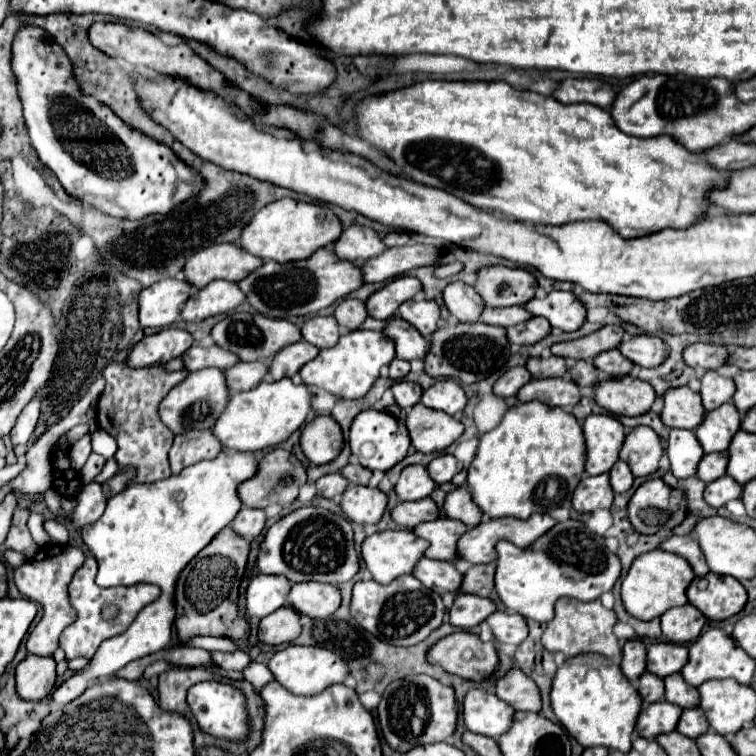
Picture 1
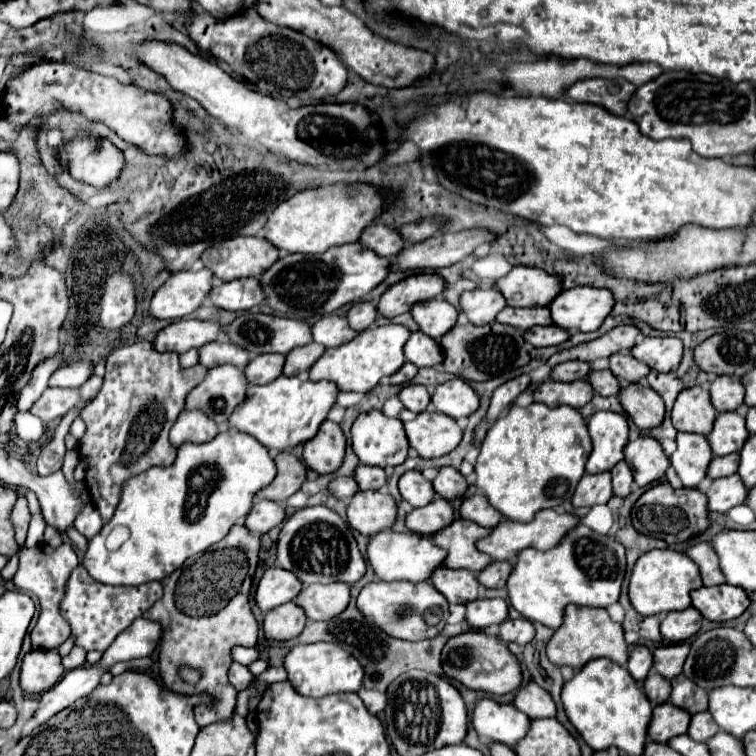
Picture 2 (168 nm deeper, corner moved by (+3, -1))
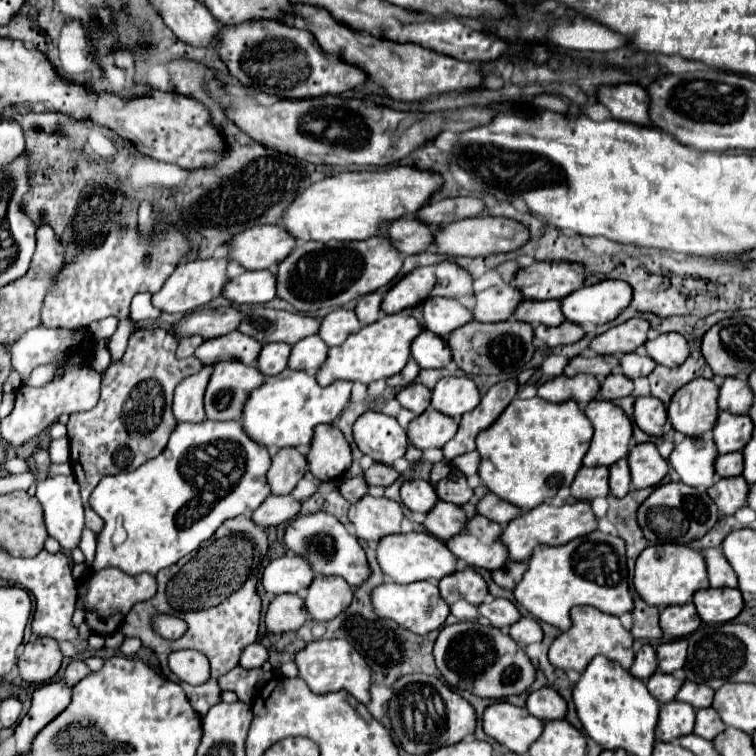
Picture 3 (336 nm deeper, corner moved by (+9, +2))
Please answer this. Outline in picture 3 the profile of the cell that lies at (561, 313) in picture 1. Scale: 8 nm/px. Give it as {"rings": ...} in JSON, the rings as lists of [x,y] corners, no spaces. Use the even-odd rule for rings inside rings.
{"rings":[[[602,280],[592,286],[584,286],[562,300],[562,312],[566,320],[578,324],[608,324],[632,300],[632,286],[624,280]]]}

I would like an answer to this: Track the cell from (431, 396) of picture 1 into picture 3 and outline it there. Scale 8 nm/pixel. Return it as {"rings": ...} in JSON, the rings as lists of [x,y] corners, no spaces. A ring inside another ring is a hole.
{"rings":[[[442,378],[432,390],[432,406],[448,416],[462,416],[480,404],[480,392],[468,378]]]}

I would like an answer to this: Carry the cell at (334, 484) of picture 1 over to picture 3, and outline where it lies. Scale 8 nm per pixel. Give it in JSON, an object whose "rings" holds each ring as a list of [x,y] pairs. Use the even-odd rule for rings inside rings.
{"rings":[[[356,476],[356,478],[350,478],[350,480],[344,480],[344,484],[338,488],[340,494],[350,500],[350,502],[358,502],[362,496],[368,494],[368,484],[362,476]]]}

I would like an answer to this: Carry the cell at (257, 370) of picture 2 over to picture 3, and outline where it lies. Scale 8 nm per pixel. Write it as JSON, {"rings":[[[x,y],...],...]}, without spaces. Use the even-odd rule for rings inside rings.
{"rings":[[[278,342],[278,344],[266,344],[258,356],[258,368],[262,370],[264,376],[276,376],[288,366],[290,358],[290,344]]]}

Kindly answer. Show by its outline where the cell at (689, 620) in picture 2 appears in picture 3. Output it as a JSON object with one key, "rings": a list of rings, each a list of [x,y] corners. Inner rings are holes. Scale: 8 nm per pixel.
{"rings":[[[692,602],[672,604],[660,612],[660,628],[668,638],[690,636],[700,626],[700,616]]]}

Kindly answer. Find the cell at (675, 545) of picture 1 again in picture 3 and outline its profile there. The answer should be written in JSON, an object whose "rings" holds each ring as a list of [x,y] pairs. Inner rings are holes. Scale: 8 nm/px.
{"rings":[[[708,548],[702,552],[708,566],[708,578],[712,588],[738,588],[738,576],[726,562],[720,548]]]}

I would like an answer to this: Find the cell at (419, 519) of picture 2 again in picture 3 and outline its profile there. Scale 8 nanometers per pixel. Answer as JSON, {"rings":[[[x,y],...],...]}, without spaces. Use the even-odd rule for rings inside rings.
{"rings":[[[440,500],[434,506],[434,510],[430,510],[430,514],[426,514],[424,526],[436,538],[448,542],[450,538],[458,536],[466,528],[466,522],[468,522],[468,518],[460,506]]]}

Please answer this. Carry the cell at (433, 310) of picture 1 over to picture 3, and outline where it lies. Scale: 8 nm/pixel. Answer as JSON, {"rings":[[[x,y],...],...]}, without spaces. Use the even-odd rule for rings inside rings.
{"rings":[[[428,298],[424,302],[424,324],[426,330],[448,338],[450,332],[474,320],[474,314],[452,298]]]}

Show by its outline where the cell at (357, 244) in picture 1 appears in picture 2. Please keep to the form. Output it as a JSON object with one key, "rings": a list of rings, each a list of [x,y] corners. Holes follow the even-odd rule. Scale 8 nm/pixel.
{"rings":[[[368,225],[360,235],[360,245],[380,257],[394,257],[404,247],[404,241],[400,241],[398,231],[388,225]]]}

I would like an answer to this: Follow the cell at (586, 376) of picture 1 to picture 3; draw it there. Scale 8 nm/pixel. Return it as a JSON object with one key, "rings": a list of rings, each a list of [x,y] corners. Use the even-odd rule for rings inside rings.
{"rings":[[[616,372],[616,374],[610,374],[610,378],[606,378],[602,382],[602,388],[600,388],[600,396],[604,400],[618,400],[618,398],[624,398],[624,396],[630,396],[634,390],[634,382],[630,378],[626,378],[624,374]]]}

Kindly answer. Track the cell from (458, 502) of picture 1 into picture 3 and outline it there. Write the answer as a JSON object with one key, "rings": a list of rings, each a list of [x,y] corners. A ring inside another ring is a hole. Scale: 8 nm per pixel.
{"rings":[[[488,492],[480,502],[478,502],[478,512],[498,524],[508,524],[510,520],[514,520],[522,510],[502,498],[498,498],[496,494]]]}

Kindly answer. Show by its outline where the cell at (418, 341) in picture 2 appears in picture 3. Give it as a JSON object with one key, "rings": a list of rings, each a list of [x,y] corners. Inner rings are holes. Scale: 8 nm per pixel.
{"rings":[[[424,330],[412,342],[412,358],[420,368],[446,368],[452,362],[452,352],[444,338]]]}

